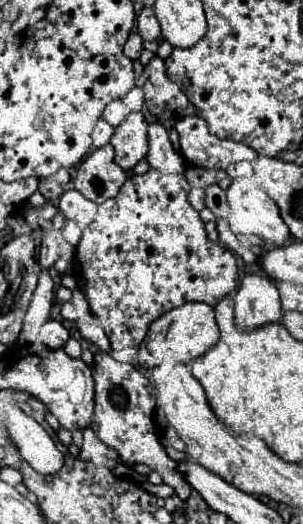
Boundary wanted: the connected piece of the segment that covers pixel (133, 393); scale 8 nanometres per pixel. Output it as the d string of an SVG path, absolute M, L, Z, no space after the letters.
M99 352L93 364L93 380L95 380L95 422L99 426L97 434L101 442L109 448L115 448L123 462L127 464L147 464L151 470L163 476L163 482L175 488L177 496L187 502L191 496L191 486L177 470L177 462L171 460L165 448L159 442L155 430L153 412L155 412L155 390L145 374L141 374L131 364L121 364L111 358L111 354Z

